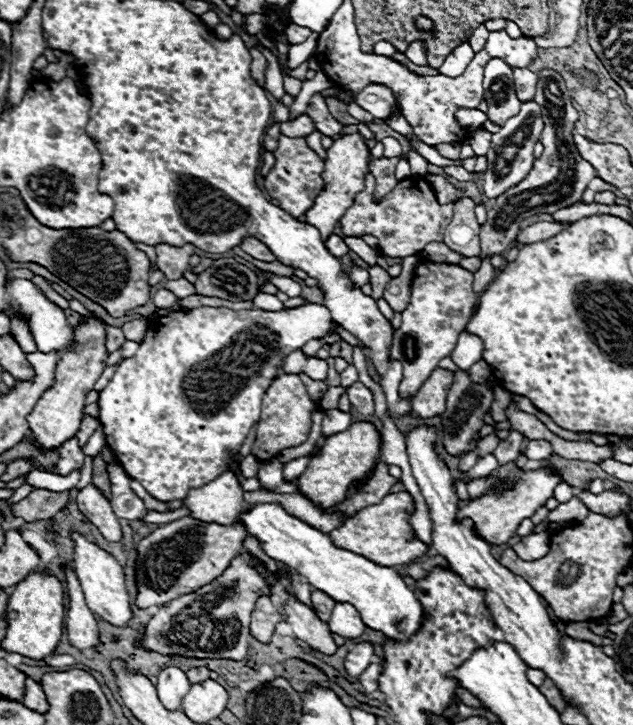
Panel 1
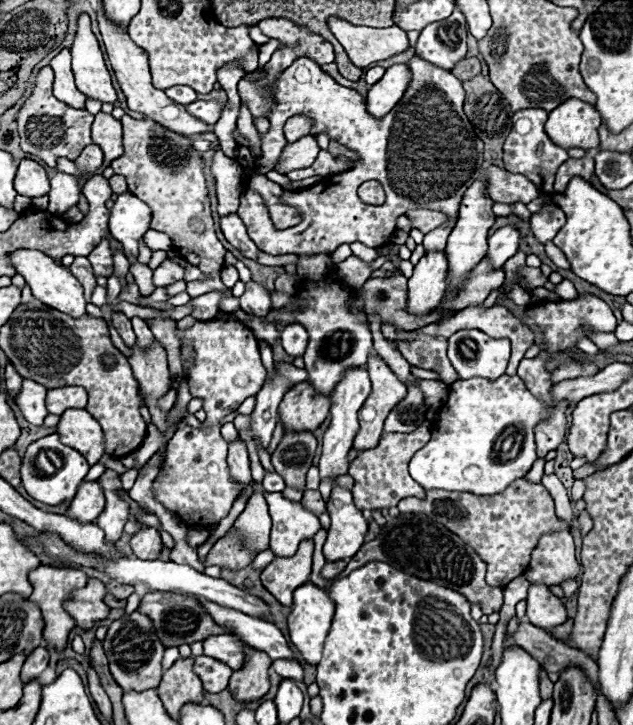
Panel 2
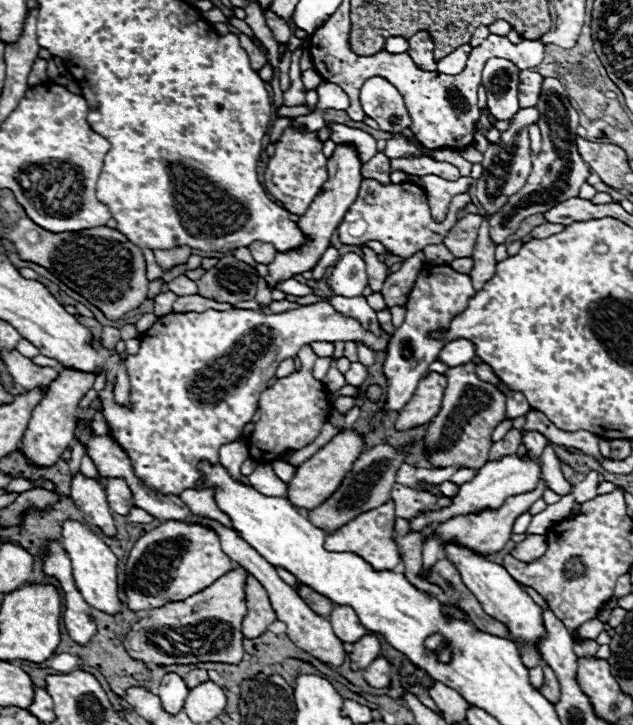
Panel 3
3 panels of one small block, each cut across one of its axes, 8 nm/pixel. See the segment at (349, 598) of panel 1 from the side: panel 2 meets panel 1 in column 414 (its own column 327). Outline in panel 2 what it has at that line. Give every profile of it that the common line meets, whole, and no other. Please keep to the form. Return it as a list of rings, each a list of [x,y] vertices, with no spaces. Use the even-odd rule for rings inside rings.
[[[302,584],[296,592],[294,592],[294,604],[292,604],[292,612],[288,616],[288,634],[290,634],[290,642],[296,646],[296,650],[302,654],[306,664],[316,666],[322,658],[322,644],[324,638],[330,630],[330,620],[334,614],[334,602],[328,598],[326,590],[314,586],[314,584]]]

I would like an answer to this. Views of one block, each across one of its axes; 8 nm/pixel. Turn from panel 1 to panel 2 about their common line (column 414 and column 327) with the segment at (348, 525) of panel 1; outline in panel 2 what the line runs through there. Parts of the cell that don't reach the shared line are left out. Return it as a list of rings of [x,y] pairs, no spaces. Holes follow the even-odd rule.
[[[334,486],[332,496],[328,500],[328,514],[332,526],[324,544],[326,560],[336,562],[352,558],[364,544],[364,536],[368,532],[368,520],[364,518],[362,510],[356,508],[352,492]]]

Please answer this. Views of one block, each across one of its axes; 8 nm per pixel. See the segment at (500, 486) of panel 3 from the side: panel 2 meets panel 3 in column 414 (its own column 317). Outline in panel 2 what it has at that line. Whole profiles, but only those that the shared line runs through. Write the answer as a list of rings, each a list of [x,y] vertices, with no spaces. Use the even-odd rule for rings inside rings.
[[[282,492],[266,494],[272,516],[272,538],[270,548],[276,556],[292,556],[298,544],[312,538],[320,530],[320,520],[316,514],[306,510],[300,502],[292,502],[282,496]]]

